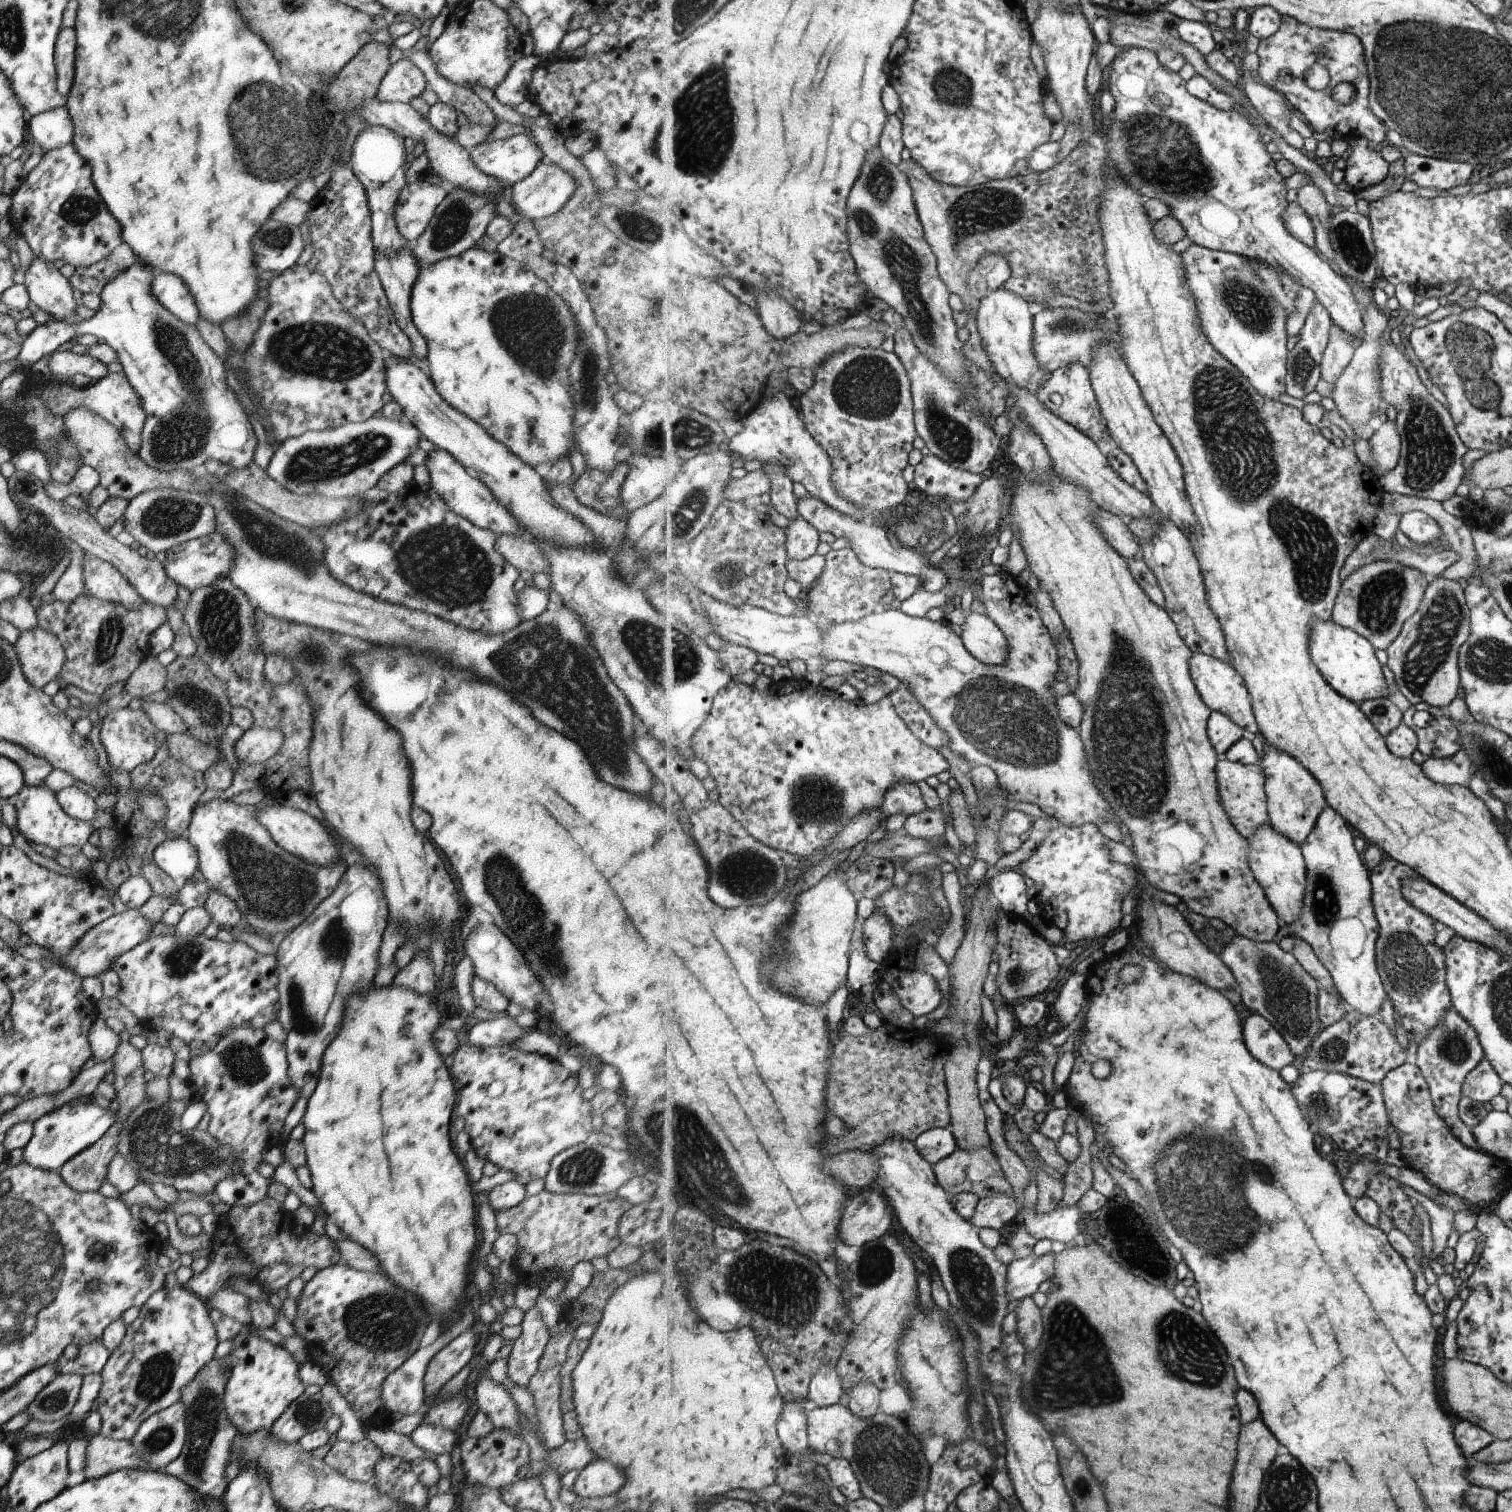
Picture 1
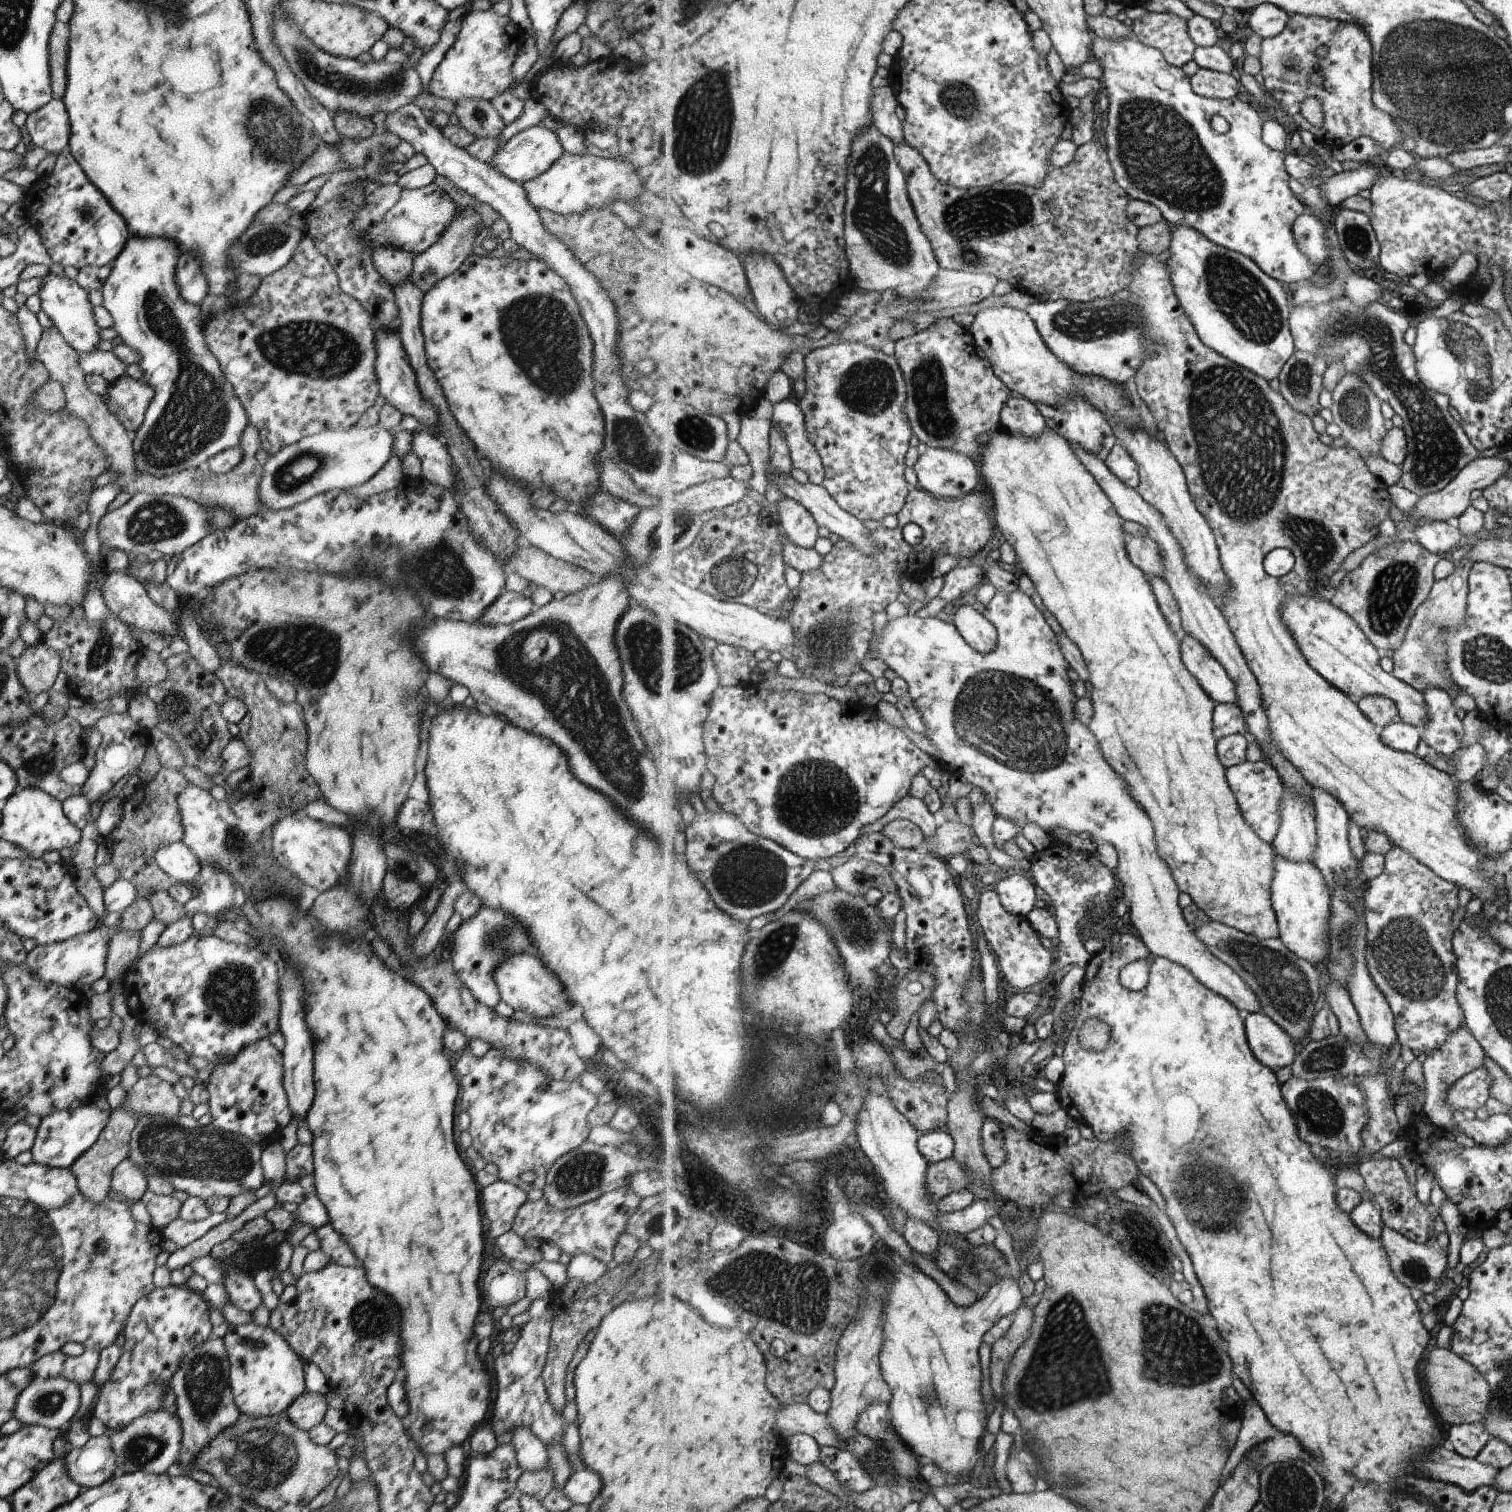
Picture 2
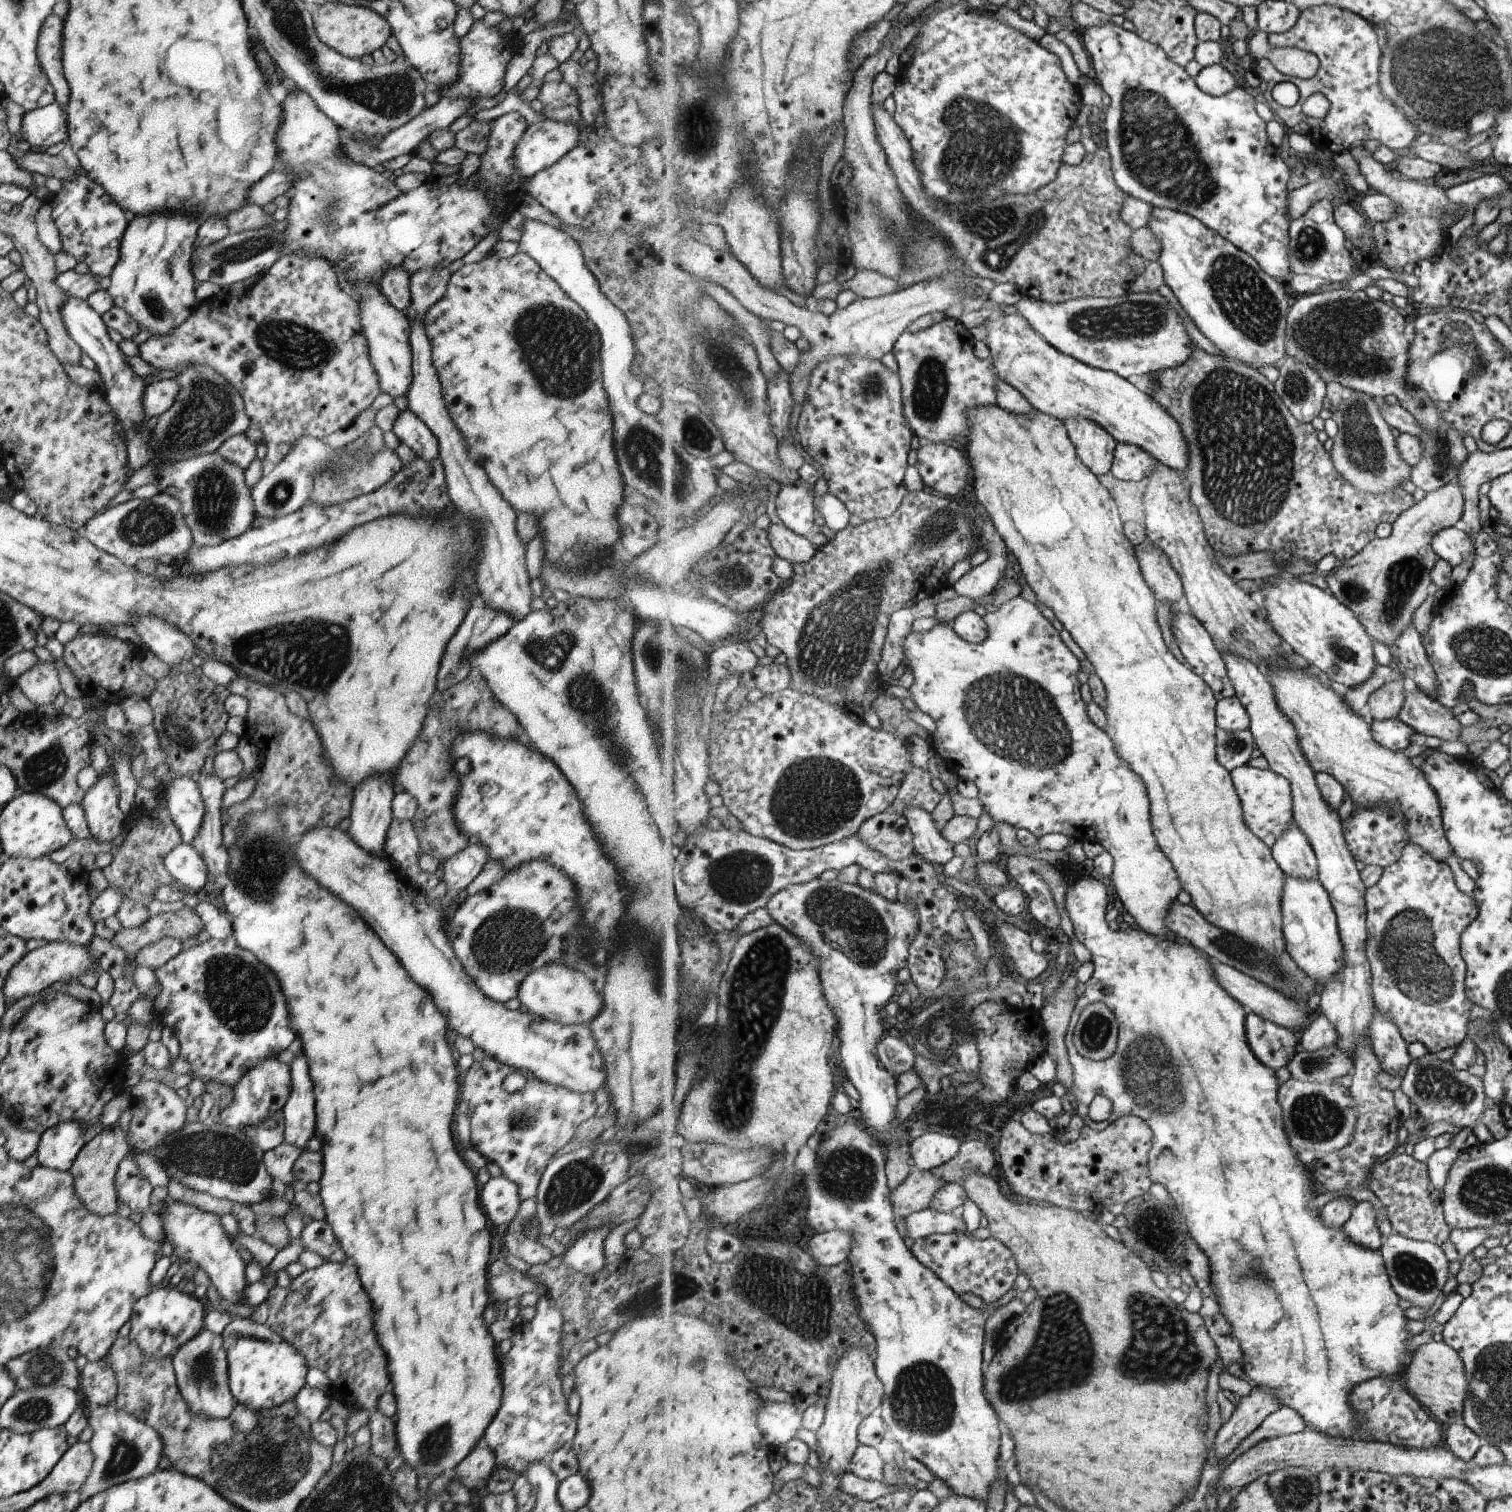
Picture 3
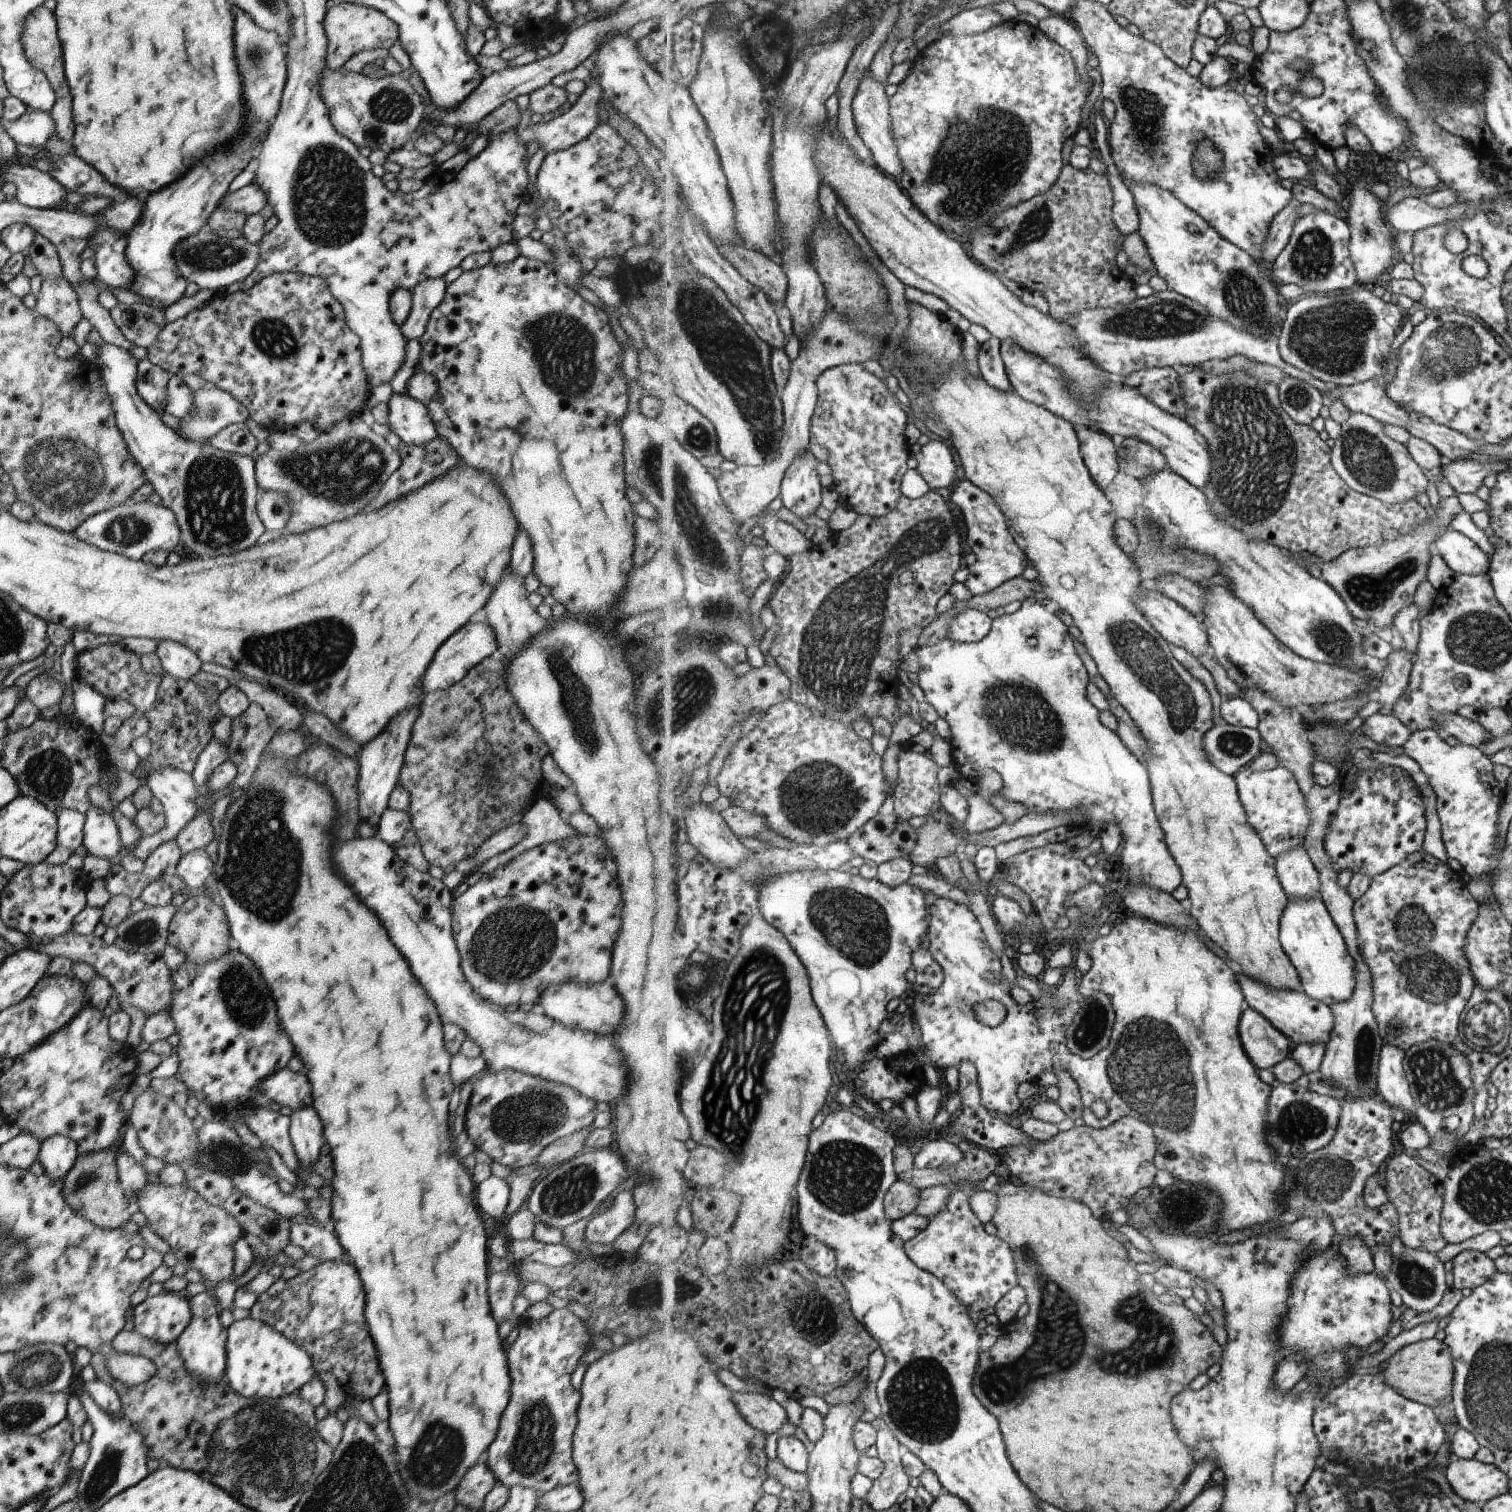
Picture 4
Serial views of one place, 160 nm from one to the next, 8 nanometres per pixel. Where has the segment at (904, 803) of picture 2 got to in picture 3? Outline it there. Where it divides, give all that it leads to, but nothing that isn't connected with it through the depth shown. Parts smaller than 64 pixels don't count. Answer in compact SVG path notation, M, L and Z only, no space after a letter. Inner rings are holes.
M910 808L905 816L914 832L916 853L922 854L933 864L943 865L953 860L954 844L937 828L932 813Z

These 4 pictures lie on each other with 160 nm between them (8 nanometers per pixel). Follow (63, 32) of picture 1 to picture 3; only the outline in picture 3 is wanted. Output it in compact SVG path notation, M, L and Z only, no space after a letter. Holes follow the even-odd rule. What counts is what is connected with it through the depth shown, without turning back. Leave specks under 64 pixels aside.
M51 13L41 24L37 36L37 60L47 82L53 88L54 102L59 108L66 108L68 102L68 85L61 65L64 20Z

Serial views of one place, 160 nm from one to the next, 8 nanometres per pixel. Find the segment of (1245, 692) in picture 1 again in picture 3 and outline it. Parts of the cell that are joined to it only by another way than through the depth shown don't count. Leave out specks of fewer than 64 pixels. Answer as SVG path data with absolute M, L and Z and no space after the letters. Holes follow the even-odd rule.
M1176 611L1171 622L1173 622L1171 626L1173 626L1175 639L1177 640L1177 644L1179 644L1183 656L1185 656L1185 660L1187 660L1187 665L1190 666L1198 676L1201 676L1207 684L1209 684L1215 697L1218 698L1218 701L1230 697L1236 697L1235 686L1233 682L1231 682L1231 678L1229 678L1223 655L1218 650L1218 646L1215 645L1207 628L1205 628L1205 626L1203 626L1203 624L1191 612L1183 614L1183 612Z

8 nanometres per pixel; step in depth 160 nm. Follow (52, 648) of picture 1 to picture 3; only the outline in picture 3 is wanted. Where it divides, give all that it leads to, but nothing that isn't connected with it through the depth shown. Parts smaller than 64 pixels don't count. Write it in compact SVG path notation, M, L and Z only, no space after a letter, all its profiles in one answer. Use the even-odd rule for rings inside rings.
M53 661L38 662L14 682L27 700L36 707L53 703L61 691Z

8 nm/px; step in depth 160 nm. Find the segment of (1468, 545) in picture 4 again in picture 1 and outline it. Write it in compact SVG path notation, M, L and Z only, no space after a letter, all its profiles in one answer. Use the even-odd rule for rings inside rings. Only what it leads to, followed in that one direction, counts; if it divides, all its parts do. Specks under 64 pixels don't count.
M1421 511L1406 512L1400 517L1399 529L1418 545L1431 545L1444 536L1442 525Z

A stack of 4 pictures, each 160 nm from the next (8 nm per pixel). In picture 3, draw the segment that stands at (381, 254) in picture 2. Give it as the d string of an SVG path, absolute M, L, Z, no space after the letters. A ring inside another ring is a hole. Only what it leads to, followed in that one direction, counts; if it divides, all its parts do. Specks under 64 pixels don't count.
M395 266L391 270L381 272L381 276L377 278L378 290L383 294L387 303L391 304L396 310L405 311L409 305L409 277L405 266Z

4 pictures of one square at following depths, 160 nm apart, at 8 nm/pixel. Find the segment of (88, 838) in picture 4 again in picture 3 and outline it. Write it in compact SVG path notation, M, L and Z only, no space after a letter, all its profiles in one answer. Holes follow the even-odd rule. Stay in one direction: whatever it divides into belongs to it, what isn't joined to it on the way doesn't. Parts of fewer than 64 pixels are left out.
M113 770L98 775L96 784L84 792L80 806L93 839L111 843L122 832L126 819L118 808L118 789Z

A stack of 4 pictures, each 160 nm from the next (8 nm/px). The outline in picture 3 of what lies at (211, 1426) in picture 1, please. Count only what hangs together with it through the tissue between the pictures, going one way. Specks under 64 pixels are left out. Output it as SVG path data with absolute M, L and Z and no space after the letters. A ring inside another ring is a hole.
M201 1328L189 1342L171 1357L177 1390L191 1414L203 1414L207 1418L226 1417L237 1403L228 1387L226 1352L220 1334Z

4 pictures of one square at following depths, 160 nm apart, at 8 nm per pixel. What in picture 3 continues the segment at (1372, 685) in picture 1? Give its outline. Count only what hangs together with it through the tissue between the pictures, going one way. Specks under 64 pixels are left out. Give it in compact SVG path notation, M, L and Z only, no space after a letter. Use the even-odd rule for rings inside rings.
M1286 573L1277 578L1275 584L1263 585L1260 592L1264 595L1263 609L1268 613L1268 621L1272 623L1274 630L1285 641L1286 645L1303 656L1313 668L1325 672L1333 682L1351 689L1361 686L1373 676L1373 670L1377 666L1375 661L1375 644L1362 621L1343 602L1337 600L1332 592L1325 592L1315 584L1303 582L1294 575ZM1411 684L1405 690L1405 704L1398 719L1411 726L1420 738L1430 736L1442 741L1461 741L1464 727L1450 705L1430 697Z

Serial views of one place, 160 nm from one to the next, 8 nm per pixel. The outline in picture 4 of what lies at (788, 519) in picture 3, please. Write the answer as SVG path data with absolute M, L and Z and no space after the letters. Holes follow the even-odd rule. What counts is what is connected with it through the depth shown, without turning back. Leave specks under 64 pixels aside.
M811 452L799 455L781 480L781 504L801 519L811 516L822 505L825 486L818 471L820 460Z

